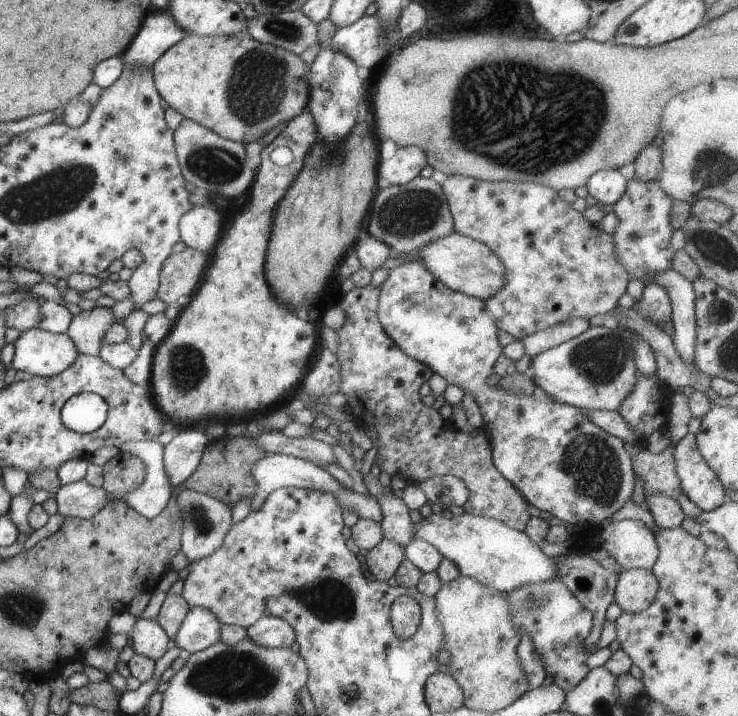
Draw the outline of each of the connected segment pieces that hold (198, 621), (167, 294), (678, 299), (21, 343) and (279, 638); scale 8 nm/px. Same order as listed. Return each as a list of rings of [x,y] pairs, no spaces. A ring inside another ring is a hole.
[[[192,607],[181,620],[172,644],[187,655],[200,652],[218,642],[220,625],[207,610]]]
[[[190,247],[171,252],[163,260],[158,274],[155,298],[167,306],[187,300],[197,288],[208,262],[205,252]]]
[[[671,268],[660,271],[654,277],[653,283],[666,289],[672,305],[670,321],[673,326],[673,349],[685,365],[693,367],[695,366],[696,317],[692,284]]]
[[[36,327],[25,330],[13,342],[13,349],[13,360],[8,368],[42,378],[59,374],[79,354],[65,333],[49,333]]]
[[[264,615],[246,629],[246,636],[257,645],[288,648],[295,641],[291,626],[281,618]]]

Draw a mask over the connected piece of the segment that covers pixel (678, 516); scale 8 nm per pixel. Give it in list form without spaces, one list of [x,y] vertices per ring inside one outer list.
[[[658,491],[647,493],[643,505],[647,507],[653,521],[659,527],[680,527],[683,518],[686,518],[677,501]]]

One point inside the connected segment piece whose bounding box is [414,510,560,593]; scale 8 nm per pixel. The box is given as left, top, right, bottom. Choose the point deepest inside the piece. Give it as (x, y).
(496, 556)

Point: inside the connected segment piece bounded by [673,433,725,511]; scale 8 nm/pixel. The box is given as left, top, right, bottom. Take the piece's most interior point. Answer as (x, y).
(697, 481)

